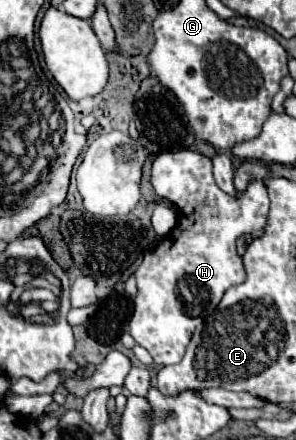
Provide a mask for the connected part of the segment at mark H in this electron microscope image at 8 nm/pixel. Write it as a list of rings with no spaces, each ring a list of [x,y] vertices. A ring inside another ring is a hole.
[[[190,149],[160,153],[156,157],[152,165],[152,187],[158,197],[170,201],[180,211],[182,223],[170,231],[170,235],[164,239],[166,243],[158,243],[158,247],[152,253],[146,253],[136,269],[136,287],[138,287],[136,311],[134,317],[130,319],[128,331],[134,337],[134,341],[152,355],[154,363],[158,367],[164,367],[180,363],[194,329],[204,321],[204,317],[208,317],[216,309],[226,289],[240,285],[246,279],[242,259],[236,253],[236,239],[246,233],[252,237],[264,235],[270,201],[262,181],[252,181],[246,193],[230,197],[216,185],[212,175],[212,161]]]

